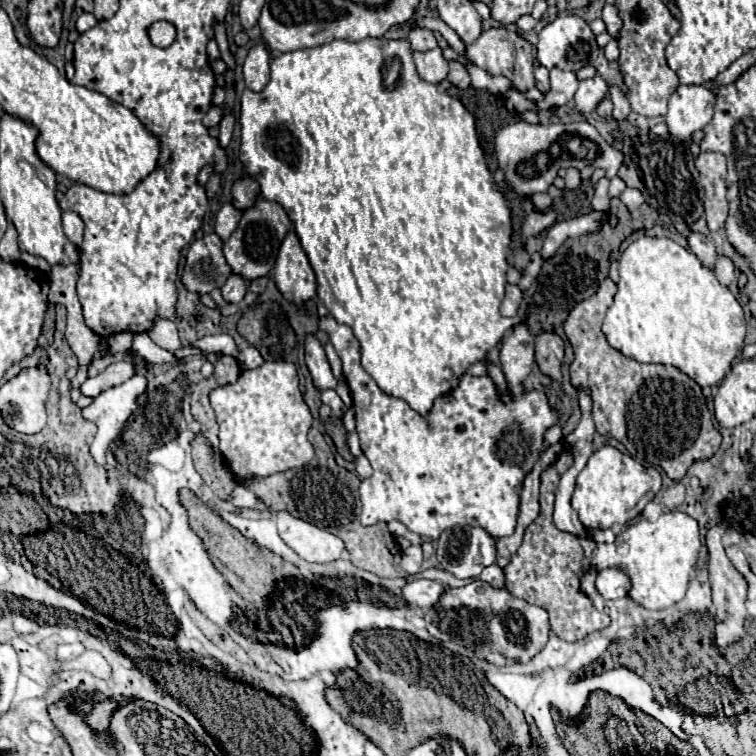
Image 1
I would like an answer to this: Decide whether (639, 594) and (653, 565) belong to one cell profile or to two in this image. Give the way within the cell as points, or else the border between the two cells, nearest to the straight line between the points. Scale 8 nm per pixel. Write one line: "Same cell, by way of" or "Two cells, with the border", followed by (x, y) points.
Same cell, by way of (647, 578)

